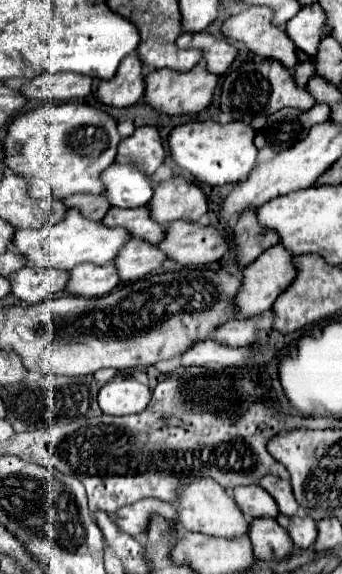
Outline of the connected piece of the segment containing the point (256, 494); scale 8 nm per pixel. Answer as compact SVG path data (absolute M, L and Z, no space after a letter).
M248 485L248 487L236 487L234 489L234 501L242 509L244 515L250 519L258 517L278 517L278 505L276 501L260 487L260 485Z

